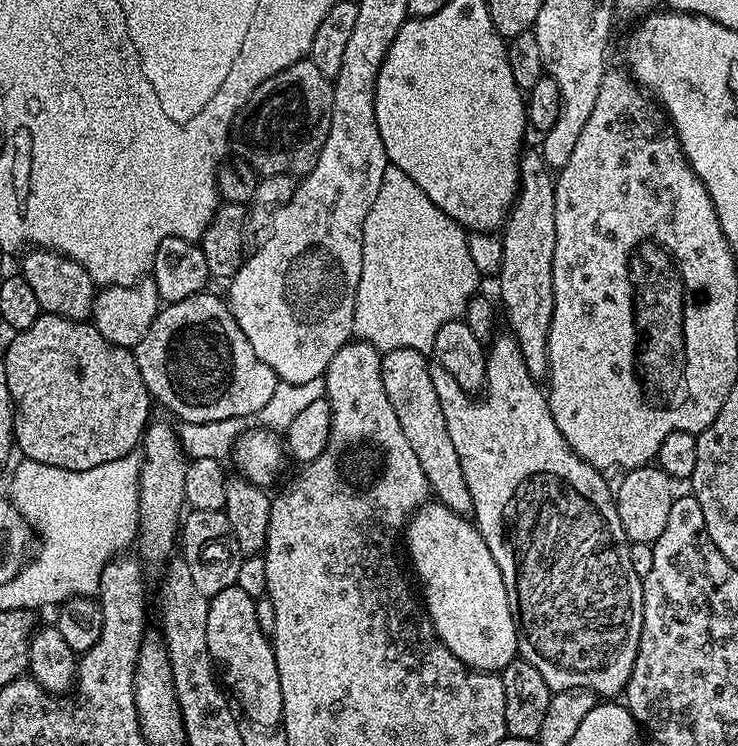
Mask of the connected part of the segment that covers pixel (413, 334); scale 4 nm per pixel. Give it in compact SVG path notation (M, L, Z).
M389 164L386 174L382 174L382 187L378 189L378 198L374 198L374 206L370 206L370 214L366 214L366 222L362 226L362 278L358 278L358 294L354 302L354 326L352 327L355 339L373 344L382 354L403 348L418 350L425 354L431 353L438 330L442 330L446 322L463 317L470 298L477 295L479 288L476 287L482 283L480 271L476 269L474 261L470 258L468 237L469 233L461 228L458 222L454 222L454 218L442 214L442 210L438 210L438 206L434 206L434 202L430 202L430 198L426 198L422 190L418 190L418 182L414 182L414 178L409 178L402 170L398 170L398 166Z

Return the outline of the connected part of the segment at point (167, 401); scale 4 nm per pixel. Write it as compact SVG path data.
M212 290L182 298L182 302L164 304L145 336L134 347L134 355L142 382L146 382L148 387L148 395L159 407L161 404L169 408L177 416L177 421L186 424L255 417L268 407L277 384L274 370L270 370L270 366L266 366L266 362L254 354L254 346L250 346L246 334L242 334L227 303L221 297L219 300Z

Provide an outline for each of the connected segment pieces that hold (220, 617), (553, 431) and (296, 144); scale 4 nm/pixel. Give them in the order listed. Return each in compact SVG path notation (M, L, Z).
M238 587L227 588L211 597L206 614L206 646L210 650L210 658L218 669L227 691L240 703L239 711L249 716L251 723L260 730L272 730L282 721L282 682L278 682L278 662L274 658L274 650L269 633L262 631L255 614L255 599L246 594L246 590Z
M500 334L493 339L486 352L488 365L482 395L477 398L462 390L454 378L450 378L446 366L429 363L430 379L434 382L434 390L438 394L438 403L442 406L442 418L446 418L446 431L454 442L454 450L458 453L458 462L462 462L462 474L466 478L466 486L470 486L472 499L472 516L479 528L486 546L490 546L490 554L494 554L494 562L498 562L498 570L502 570L502 578L506 582L508 601L515 608L516 617L516 646L519 655L542 678L546 678L546 686L553 692L565 692L575 688L586 688L596 693L600 698L616 698L628 685L630 674L634 670L634 658L638 654L638 642L642 634L642 618L644 617L644 586L642 578L634 574L634 566L630 566L629 541L622 530L622 522L618 522L618 510L614 499L613 489L608 488L604 481L605 473L599 468L590 466L562 438L562 430L554 426L554 418L550 414L548 397L545 389L526 370L526 362L522 358L522 350L518 350L518 342L511 334Z
M310 58L294 62L294 66L286 66L274 78L266 78L254 94L240 108L230 129L230 144L235 155L244 160L261 177L290 176L303 178L307 176L320 157L322 146L326 146L326 134L330 134L332 111L334 110L333 81Z

